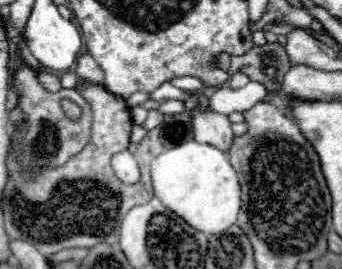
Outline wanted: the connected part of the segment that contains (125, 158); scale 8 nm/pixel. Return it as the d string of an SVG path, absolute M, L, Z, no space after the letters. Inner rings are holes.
M120 151L112 155L112 169L124 183L136 183L140 179L138 163L130 151Z

